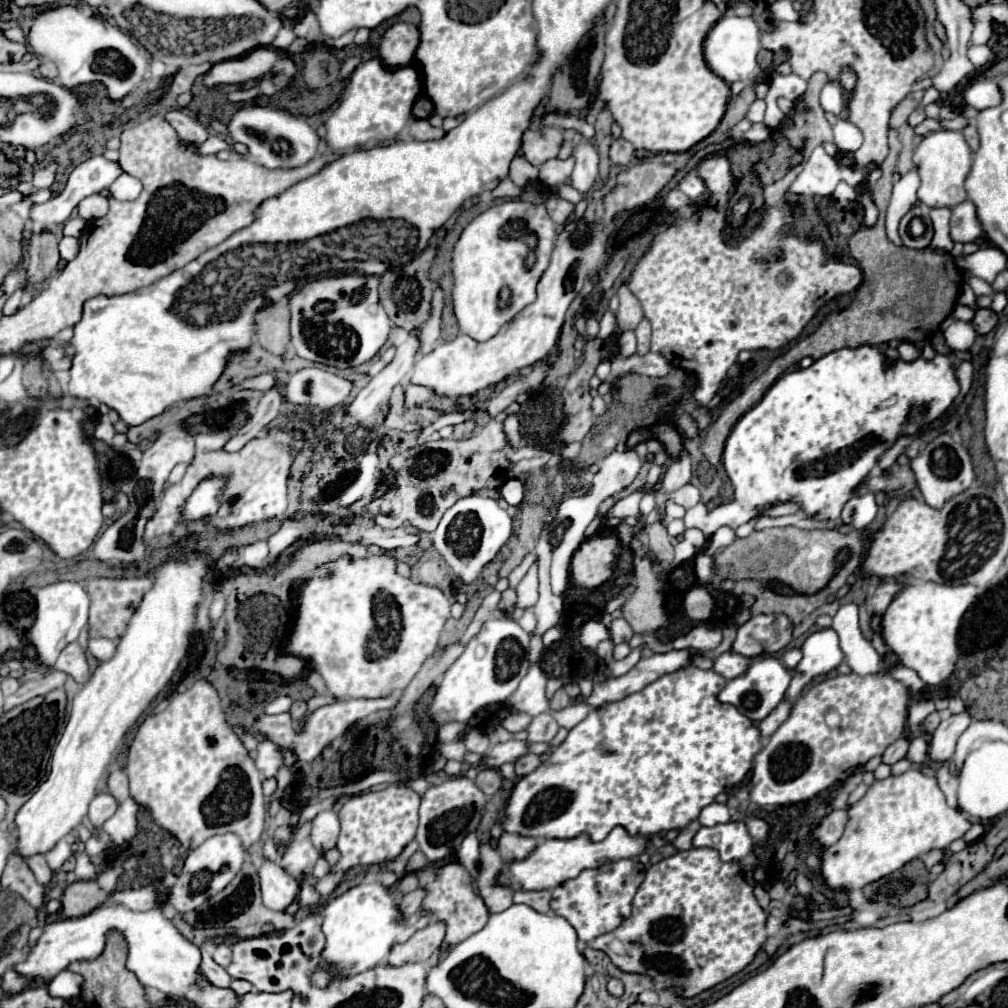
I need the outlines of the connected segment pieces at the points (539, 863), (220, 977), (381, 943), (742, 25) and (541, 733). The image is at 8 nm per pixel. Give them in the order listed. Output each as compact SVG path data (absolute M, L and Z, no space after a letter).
M617 825L603 841L591 841L587 833L581 833L571 839L547 839L537 845L537 849L523 861L509 863L509 869L499 875L499 883L503 885L521 885L527 891L541 891L541 889L553 889L561 885L567 879L577 877L583 869L595 869L609 861L617 859L637 859L649 845L647 835L629 835L625 827Z
M201 949L201 951L203 951L201 973L203 973L203 975L205 975L213 985L217 985L217 987L229 987L231 977L229 977L229 973L225 971L225 967L217 965L217 963L213 961L213 957L211 957L211 953L209 953L207 949Z
M359 883L351 887L341 897L333 899L323 911L323 927L325 933L325 947L321 951L321 959L325 965L319 965L311 975L313 987L329 987L335 979L349 979L359 975L379 963L383 963L385 955L389 955L389 947L393 943L403 943L413 935L413 931L427 927L433 915L417 917L415 927L407 925L401 911L397 909L397 901L381 883Z
M725 15L721 17L713 29L709 31L705 43L705 59L709 69L725 79L727 83L733 81L751 81L751 77L757 71L757 53L761 49L759 43L759 27L751 17L737 17L737 15Z
M541 713L537 717L533 717L533 721L529 723L527 727L527 733L529 733L529 741L535 741L535 743L549 743L559 731L559 725L557 721L553 719L551 713Z

